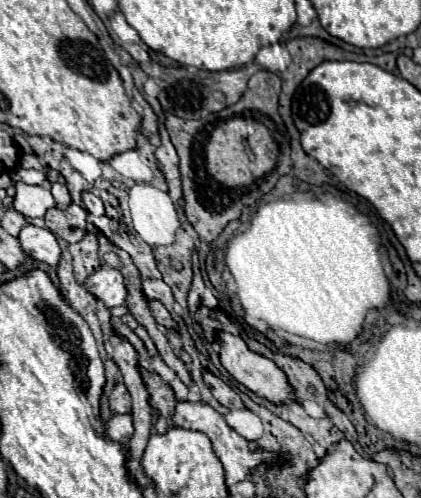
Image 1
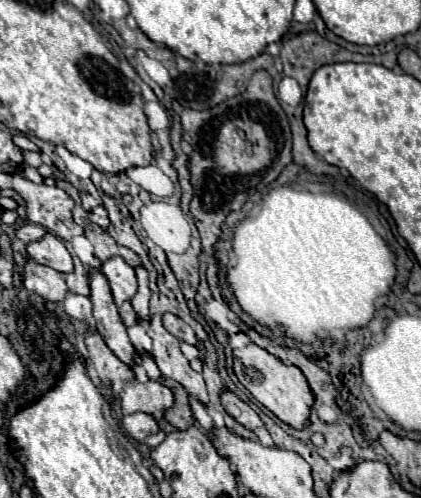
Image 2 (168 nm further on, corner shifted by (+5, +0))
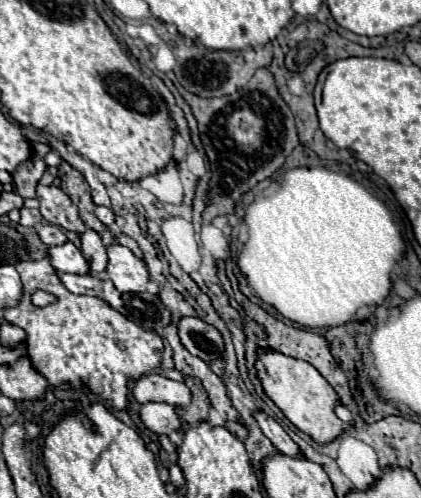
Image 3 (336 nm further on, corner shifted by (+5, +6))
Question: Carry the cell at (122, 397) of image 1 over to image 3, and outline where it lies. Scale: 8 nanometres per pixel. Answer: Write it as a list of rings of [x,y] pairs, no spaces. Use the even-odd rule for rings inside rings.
[[[147,374],[139,378],[133,386],[133,396],[137,402],[167,402],[173,406],[189,406],[191,390],[183,382],[169,380],[161,374]]]

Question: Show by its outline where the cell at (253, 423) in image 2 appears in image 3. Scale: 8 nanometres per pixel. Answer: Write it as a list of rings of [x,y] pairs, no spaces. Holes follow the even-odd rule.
[[[257,412],[257,414],[255,414],[255,420],[259,422],[263,434],[275,444],[275,448],[277,448],[281,454],[291,456],[291,458],[301,456],[299,446],[289,438],[289,434],[287,434],[271,416],[267,416],[265,412]]]

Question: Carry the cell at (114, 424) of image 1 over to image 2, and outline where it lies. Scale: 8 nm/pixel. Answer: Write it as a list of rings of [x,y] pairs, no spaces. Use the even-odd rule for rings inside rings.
[[[135,412],[135,414],[129,414],[129,416],[123,416],[121,420],[121,426],[125,428],[125,432],[135,438],[135,440],[145,440],[149,434],[157,432],[159,426],[157,422],[153,420],[153,416],[145,414],[145,412]]]

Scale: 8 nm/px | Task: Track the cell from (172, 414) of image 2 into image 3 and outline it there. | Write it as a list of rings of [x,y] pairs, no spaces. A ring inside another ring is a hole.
[[[189,376],[189,378],[185,378],[185,384],[191,388],[193,400],[191,400],[191,404],[189,404],[187,408],[179,408],[177,412],[179,412],[179,416],[181,416],[187,424],[195,426],[195,424],[199,424],[199,422],[203,422],[203,420],[209,418],[211,402],[209,402],[209,396],[207,396],[203,384],[201,384],[197,378]]]

